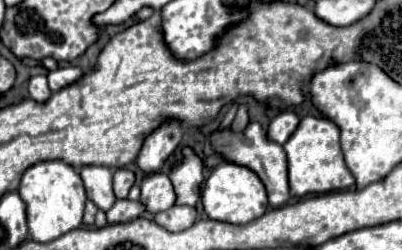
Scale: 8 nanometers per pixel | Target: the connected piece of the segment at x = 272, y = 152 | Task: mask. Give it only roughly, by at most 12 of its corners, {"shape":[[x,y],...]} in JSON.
{"shape":[[259,123],[211,135],[213,151],[245,165],[271,207],[291,199],[287,155]]}

